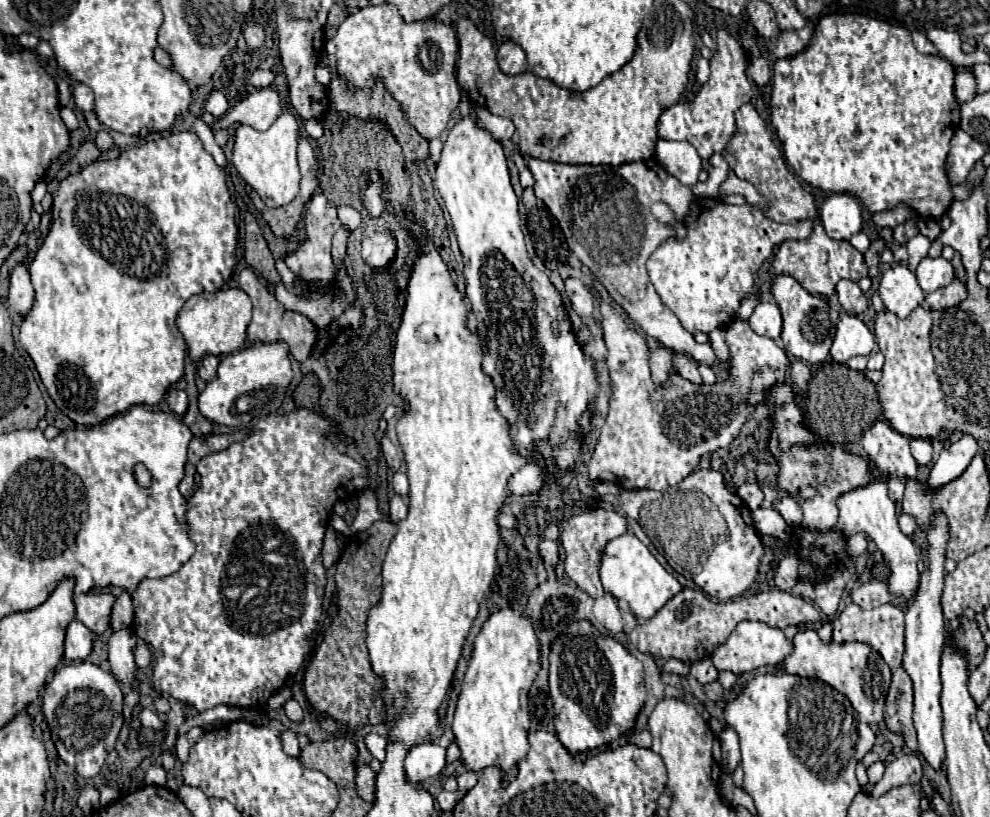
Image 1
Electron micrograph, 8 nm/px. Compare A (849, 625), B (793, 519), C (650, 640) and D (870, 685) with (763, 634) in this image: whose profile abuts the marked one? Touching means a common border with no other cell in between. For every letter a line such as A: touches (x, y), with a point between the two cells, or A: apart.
A: apart
B: apart
C: touches (742, 621)
D: touches (790, 653)

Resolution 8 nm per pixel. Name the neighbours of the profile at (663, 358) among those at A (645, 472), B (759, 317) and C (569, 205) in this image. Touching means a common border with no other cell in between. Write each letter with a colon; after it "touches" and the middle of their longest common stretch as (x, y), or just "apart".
A: touches (651, 372)
B: apart
C: touches (666, 347)

